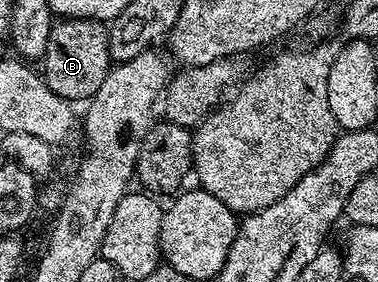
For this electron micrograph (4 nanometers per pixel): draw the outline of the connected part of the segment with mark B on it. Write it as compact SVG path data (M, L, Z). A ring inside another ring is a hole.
M82 17L54 20L47 35L47 51L43 64L45 82L55 95L70 103L91 99L95 91L103 87L103 79L111 68L108 28L102 22Z

